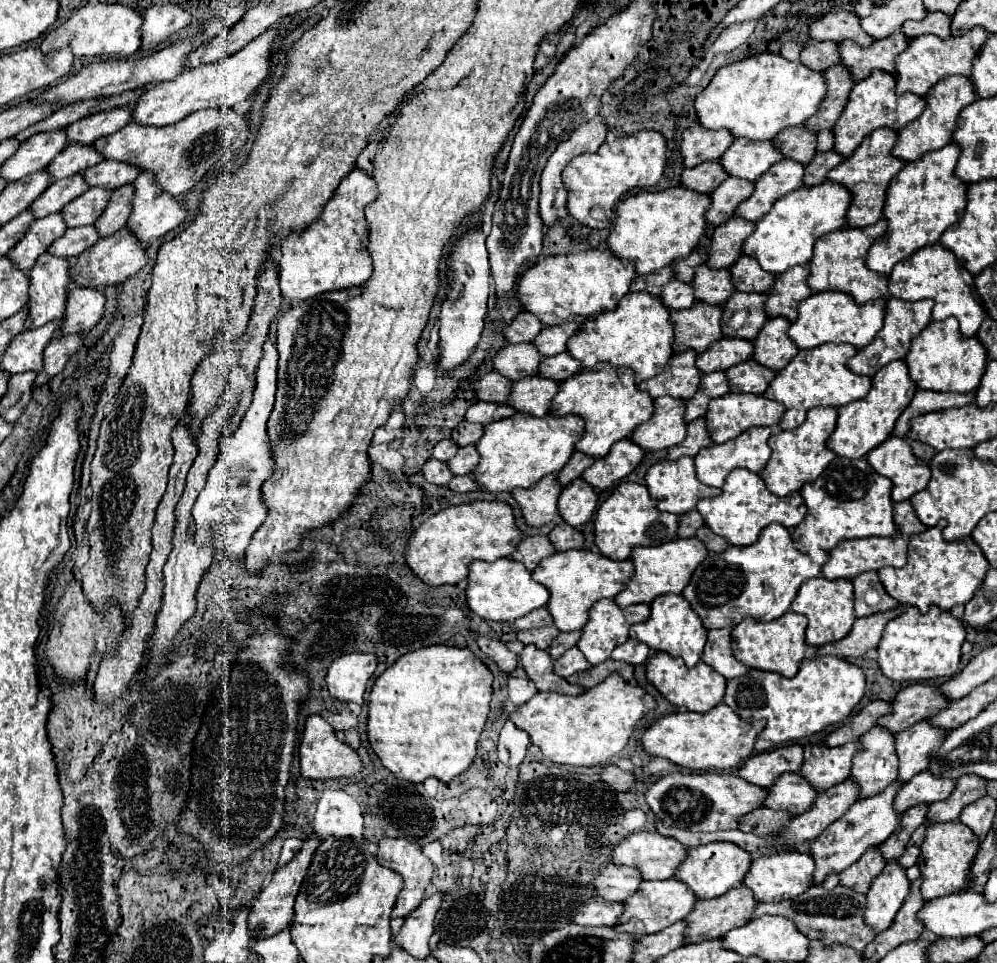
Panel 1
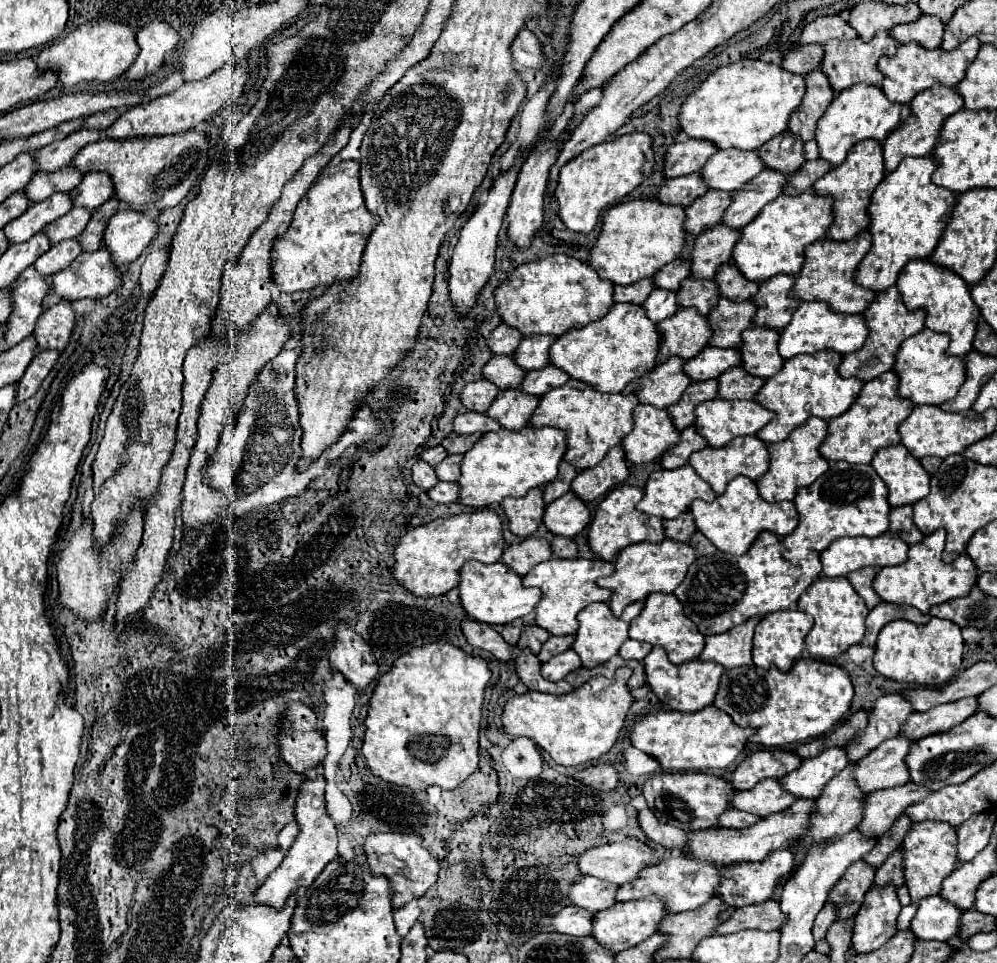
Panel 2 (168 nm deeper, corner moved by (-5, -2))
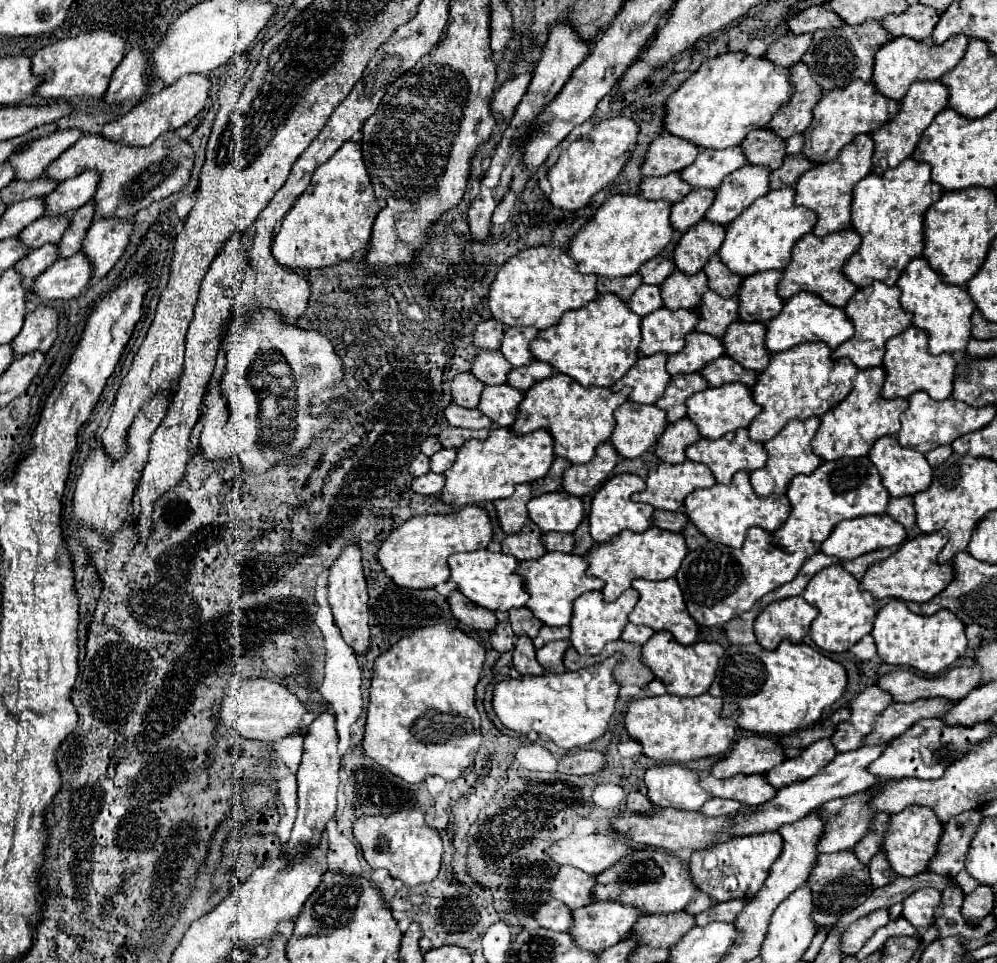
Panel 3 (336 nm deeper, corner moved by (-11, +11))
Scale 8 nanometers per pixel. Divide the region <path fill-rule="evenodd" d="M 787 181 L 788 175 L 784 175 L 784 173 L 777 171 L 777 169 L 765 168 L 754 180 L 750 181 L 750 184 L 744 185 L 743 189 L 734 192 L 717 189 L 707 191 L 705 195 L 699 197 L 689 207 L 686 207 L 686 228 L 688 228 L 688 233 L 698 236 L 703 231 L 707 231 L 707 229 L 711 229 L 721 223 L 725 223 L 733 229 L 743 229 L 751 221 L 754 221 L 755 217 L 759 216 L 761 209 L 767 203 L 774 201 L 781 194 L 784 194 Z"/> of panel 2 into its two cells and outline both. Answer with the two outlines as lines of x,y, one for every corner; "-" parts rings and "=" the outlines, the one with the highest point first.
763,169
750,184
733,192
732,203
727,208
723,223
733,229
743,229
759,216
767,203
784,194
787,181
788,175
784,175
781,171
=
711,189
686,207
688,233
698,236
703,231
723,223
732,198
733,192

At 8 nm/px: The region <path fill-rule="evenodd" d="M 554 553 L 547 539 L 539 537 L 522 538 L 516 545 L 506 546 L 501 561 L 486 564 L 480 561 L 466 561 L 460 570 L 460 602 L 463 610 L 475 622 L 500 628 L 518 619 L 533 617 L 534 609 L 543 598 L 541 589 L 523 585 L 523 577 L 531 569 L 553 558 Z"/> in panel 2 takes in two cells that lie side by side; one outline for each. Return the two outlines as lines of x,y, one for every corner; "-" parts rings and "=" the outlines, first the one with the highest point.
530,536
522,538
516,545
506,546
501,561
523,578
539,563
548,561
553,556
553,549
547,539
=
466,561
460,570
458,586
463,610
475,622
500,628
518,619
533,617
534,609
543,598
541,589
523,585
523,578
499,561
486,564
480,561

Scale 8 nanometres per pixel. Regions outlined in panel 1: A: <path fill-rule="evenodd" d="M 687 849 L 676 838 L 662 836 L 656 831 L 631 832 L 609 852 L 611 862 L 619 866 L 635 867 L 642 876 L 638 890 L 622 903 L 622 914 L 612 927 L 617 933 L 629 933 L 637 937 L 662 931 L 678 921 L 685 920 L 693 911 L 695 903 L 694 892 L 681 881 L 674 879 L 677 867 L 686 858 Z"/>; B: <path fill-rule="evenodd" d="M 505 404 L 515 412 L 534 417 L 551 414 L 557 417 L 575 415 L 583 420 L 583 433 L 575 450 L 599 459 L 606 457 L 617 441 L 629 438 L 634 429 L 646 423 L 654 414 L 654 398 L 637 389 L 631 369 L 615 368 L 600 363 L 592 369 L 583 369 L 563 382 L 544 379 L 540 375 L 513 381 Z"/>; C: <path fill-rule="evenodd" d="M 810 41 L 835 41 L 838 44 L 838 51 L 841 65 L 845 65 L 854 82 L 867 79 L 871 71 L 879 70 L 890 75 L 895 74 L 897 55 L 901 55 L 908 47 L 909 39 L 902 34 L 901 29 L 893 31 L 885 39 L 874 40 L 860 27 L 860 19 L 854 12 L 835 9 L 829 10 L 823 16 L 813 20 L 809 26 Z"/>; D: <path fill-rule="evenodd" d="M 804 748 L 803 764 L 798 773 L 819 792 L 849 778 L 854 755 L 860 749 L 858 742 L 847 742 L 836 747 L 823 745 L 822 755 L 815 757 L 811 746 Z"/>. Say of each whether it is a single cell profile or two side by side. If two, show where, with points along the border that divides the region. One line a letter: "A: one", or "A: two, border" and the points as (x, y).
A: two, border (673, 878), (658, 879), (643, 881)
B: two, border (560, 382), (551, 398), (548, 413)
C: two, border (874, 41), (869, 45), (861, 45), (850, 39), (842, 39), (837, 42)
D: one

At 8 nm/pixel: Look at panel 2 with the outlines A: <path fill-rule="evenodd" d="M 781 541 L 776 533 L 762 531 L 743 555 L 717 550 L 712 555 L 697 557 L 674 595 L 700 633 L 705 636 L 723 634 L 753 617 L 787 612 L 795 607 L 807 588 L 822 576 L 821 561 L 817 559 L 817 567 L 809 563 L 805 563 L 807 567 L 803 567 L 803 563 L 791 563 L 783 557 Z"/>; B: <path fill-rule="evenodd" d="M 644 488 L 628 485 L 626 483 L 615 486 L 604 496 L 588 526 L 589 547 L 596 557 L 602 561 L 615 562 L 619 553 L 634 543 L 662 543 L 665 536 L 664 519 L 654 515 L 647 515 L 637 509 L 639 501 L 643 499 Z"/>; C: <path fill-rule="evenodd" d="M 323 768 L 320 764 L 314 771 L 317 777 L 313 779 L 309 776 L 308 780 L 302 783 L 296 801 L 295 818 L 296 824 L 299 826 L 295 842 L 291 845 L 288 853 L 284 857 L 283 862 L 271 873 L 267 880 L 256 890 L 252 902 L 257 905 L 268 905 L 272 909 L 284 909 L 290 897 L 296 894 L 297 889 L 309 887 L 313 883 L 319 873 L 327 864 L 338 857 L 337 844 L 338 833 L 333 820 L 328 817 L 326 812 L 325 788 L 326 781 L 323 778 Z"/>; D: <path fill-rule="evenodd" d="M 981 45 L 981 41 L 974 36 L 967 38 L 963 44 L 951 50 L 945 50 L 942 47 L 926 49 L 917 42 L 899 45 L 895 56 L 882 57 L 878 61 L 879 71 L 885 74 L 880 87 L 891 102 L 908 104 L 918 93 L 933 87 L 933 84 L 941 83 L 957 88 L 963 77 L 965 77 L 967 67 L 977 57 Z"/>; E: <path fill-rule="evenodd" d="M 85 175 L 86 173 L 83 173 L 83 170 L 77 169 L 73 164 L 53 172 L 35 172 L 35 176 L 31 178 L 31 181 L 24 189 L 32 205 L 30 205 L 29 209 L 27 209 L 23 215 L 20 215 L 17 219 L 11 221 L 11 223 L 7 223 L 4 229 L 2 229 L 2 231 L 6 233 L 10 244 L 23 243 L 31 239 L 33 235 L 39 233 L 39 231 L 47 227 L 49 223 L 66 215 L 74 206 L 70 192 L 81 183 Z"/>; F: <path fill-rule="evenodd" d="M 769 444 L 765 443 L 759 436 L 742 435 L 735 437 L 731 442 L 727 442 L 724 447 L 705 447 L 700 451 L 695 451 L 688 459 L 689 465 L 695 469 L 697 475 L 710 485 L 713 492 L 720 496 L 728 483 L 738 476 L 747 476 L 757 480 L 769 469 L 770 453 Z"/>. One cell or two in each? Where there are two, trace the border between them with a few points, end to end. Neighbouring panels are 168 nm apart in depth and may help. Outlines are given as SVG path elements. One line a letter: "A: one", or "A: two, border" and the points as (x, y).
A: one
B: one
C: one
D: one
E: two, border (69, 192), (57, 191), (43, 200), (32, 203)
F: one

